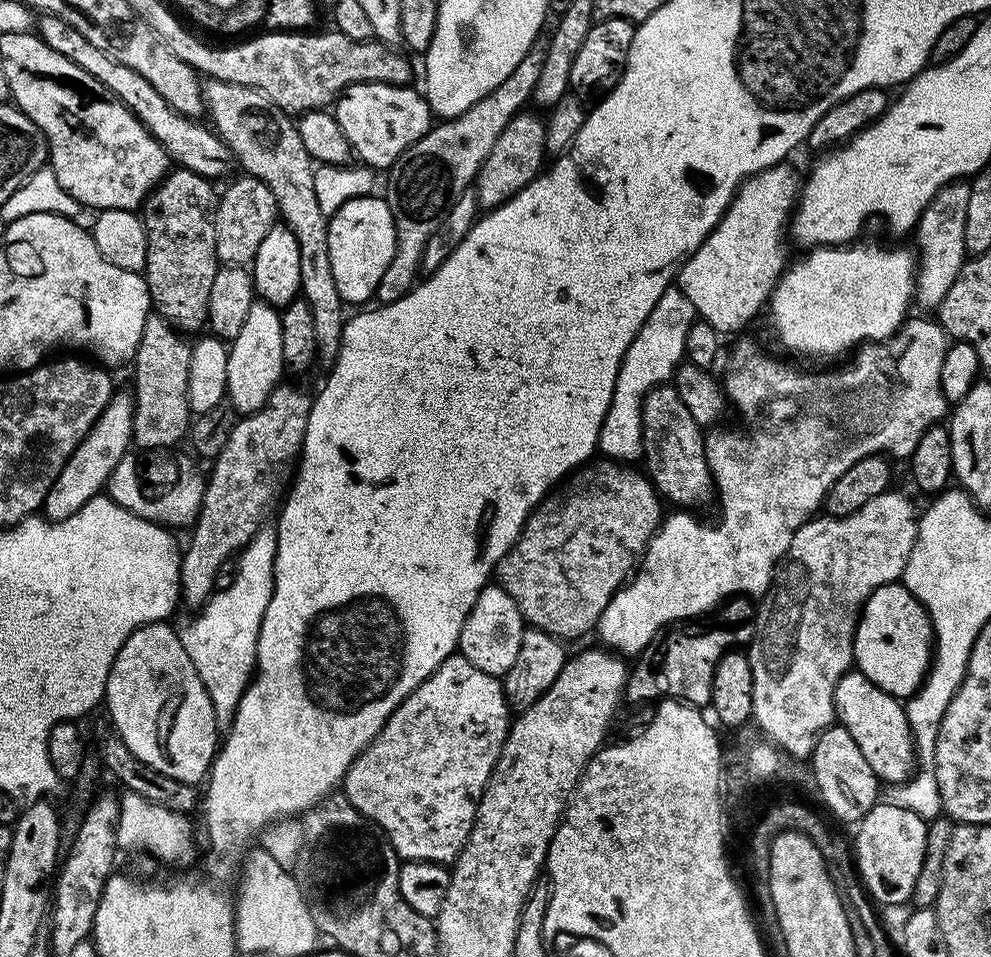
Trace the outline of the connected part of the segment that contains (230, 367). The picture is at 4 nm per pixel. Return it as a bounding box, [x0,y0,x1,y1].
[226,298,285,413]

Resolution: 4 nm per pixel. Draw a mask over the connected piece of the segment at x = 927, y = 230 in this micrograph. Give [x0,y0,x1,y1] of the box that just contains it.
[914,182,971,309]

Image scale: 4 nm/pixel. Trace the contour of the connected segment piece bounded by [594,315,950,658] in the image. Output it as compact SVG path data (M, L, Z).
M914 316L905 319L898 331L893 336L889 336L887 340L868 342L857 347L851 357L853 360L845 368L838 369L837 372L799 372L798 369L791 368L790 365L783 364L782 361L760 352L759 346L752 340L744 340L741 344L733 346L732 353L728 356L728 373L725 374L724 380L722 376L722 391L727 403L731 407L733 404L740 411L740 416L744 419L744 424L748 429L745 432L731 432L728 428L717 427L712 430L717 430L717 432L709 431L707 433L704 442L704 453L712 471L714 492L718 500L720 496L720 521L717 524L703 524L696 514L688 510L676 510L673 511L676 512L673 516L665 515L661 519L660 527L650 538L634 575L623 588L614 594L614 598L610 598L606 610L602 610L600 620L595 626L595 635L600 635L601 642L599 641L599 643L605 649L624 658L629 658L628 656L636 658L644 651L645 646L660 633L661 628L666 628L669 624L688 622L693 618L703 617L705 614L711 613L717 606L739 597L741 594L748 598L763 597L768 587L772 585L772 577L775 576L780 561L787 554L794 534L819 513L816 511L821 511L824 499L828 497L828 492L834 486L834 482L838 482L838 478L842 478L842 474L846 474L846 470L850 470L850 466L854 466L854 462L862 462L862 458L877 454L887 454L892 458L897 456L904 462L914 454L915 447L918 446L919 439L922 438L924 432L933 424L943 421L950 412L948 400L940 389L942 358L946 358L950 337L935 319L923 320L920 316Z

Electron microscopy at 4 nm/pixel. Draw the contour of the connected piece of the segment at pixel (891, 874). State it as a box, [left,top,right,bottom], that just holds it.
[856,802,929,904]

